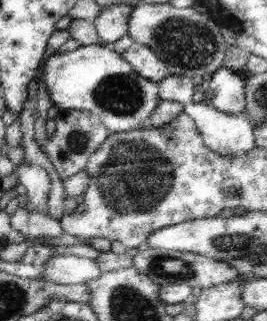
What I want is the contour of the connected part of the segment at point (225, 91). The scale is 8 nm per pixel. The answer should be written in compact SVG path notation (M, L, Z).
M220 66L211 74L208 86L214 92L214 97L207 102L216 110L232 117L238 117L246 111L243 74Z

